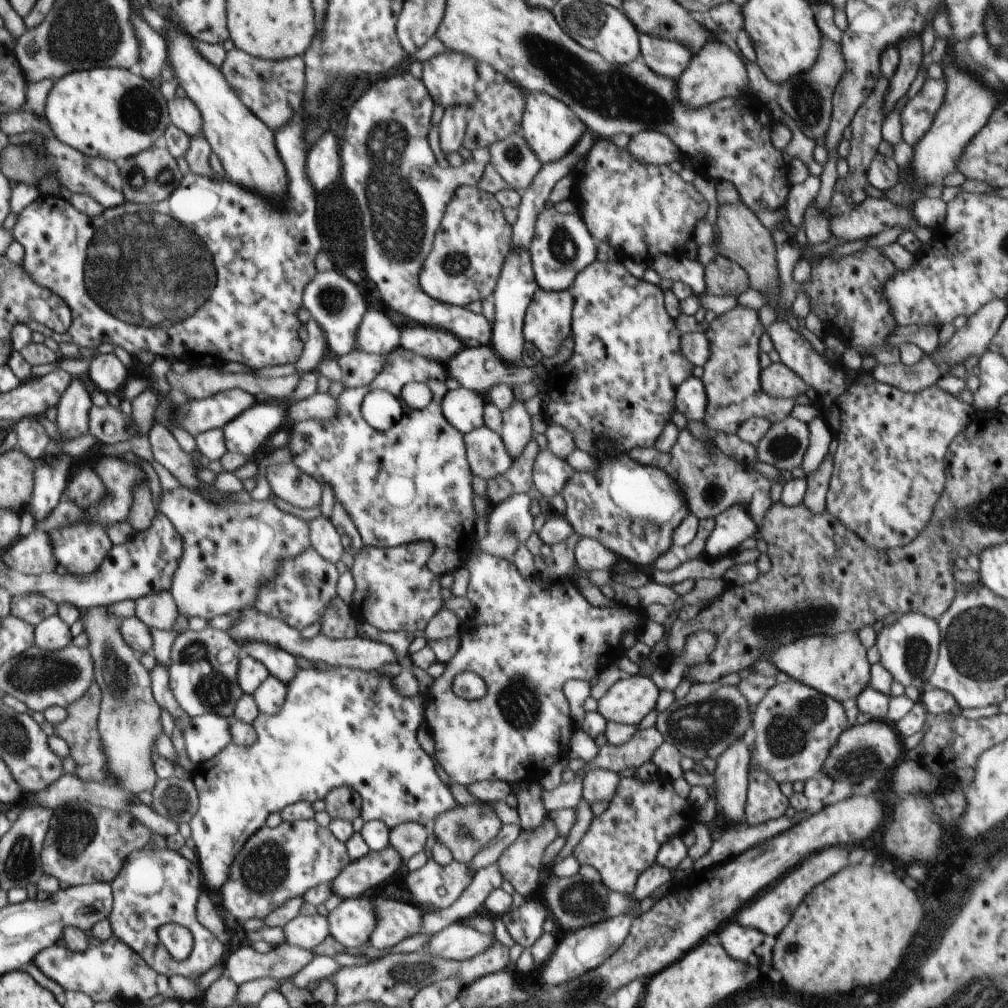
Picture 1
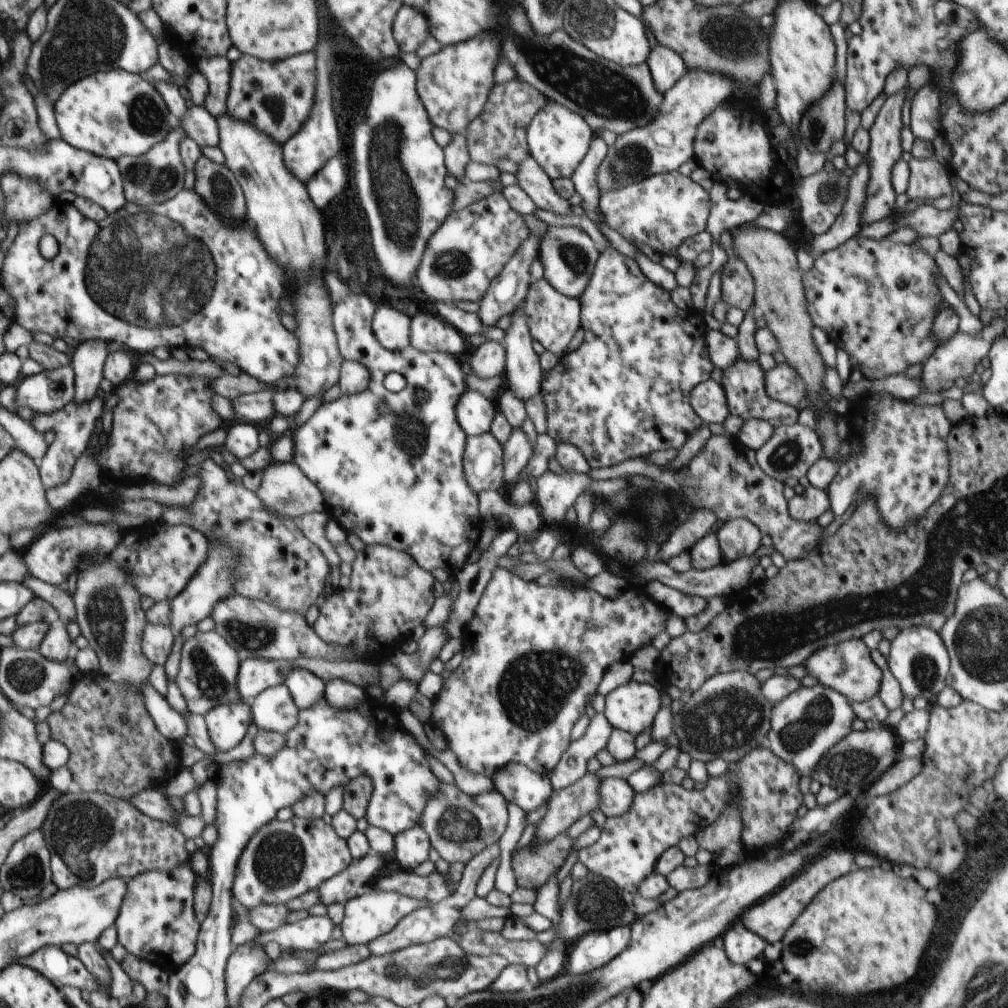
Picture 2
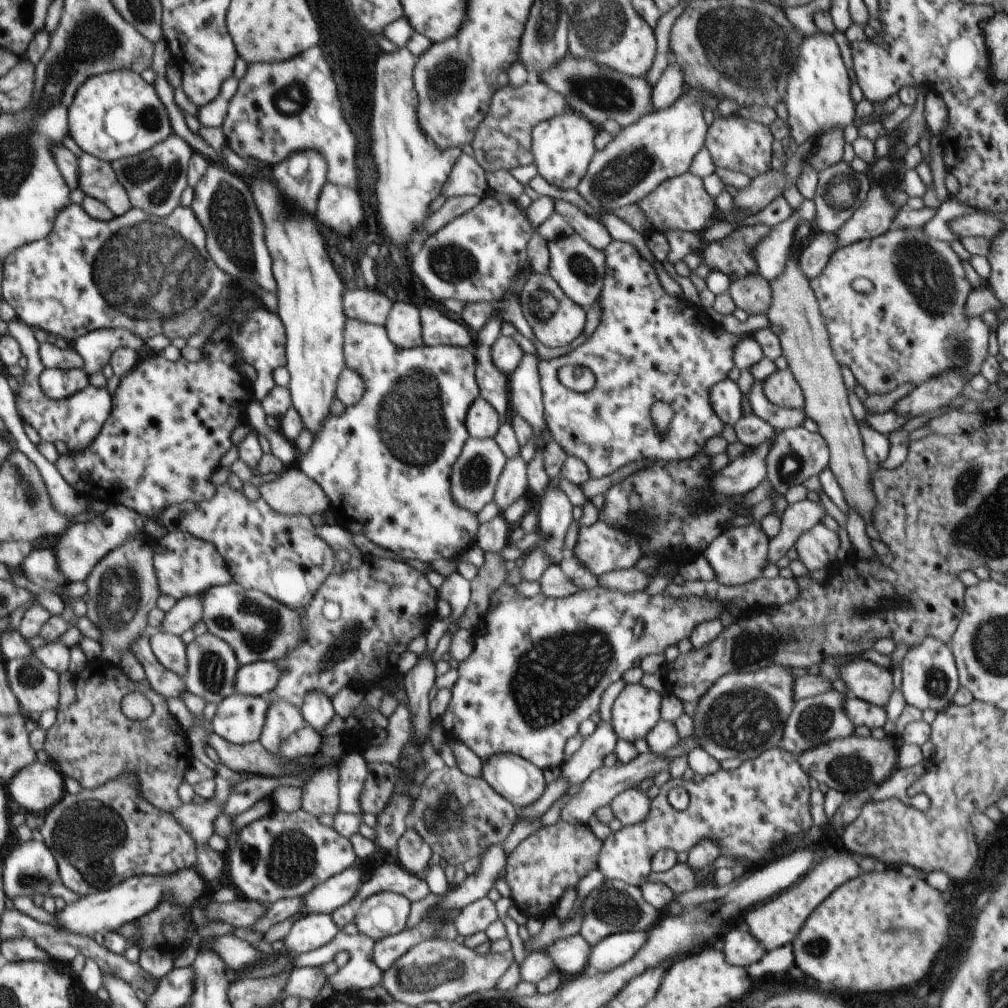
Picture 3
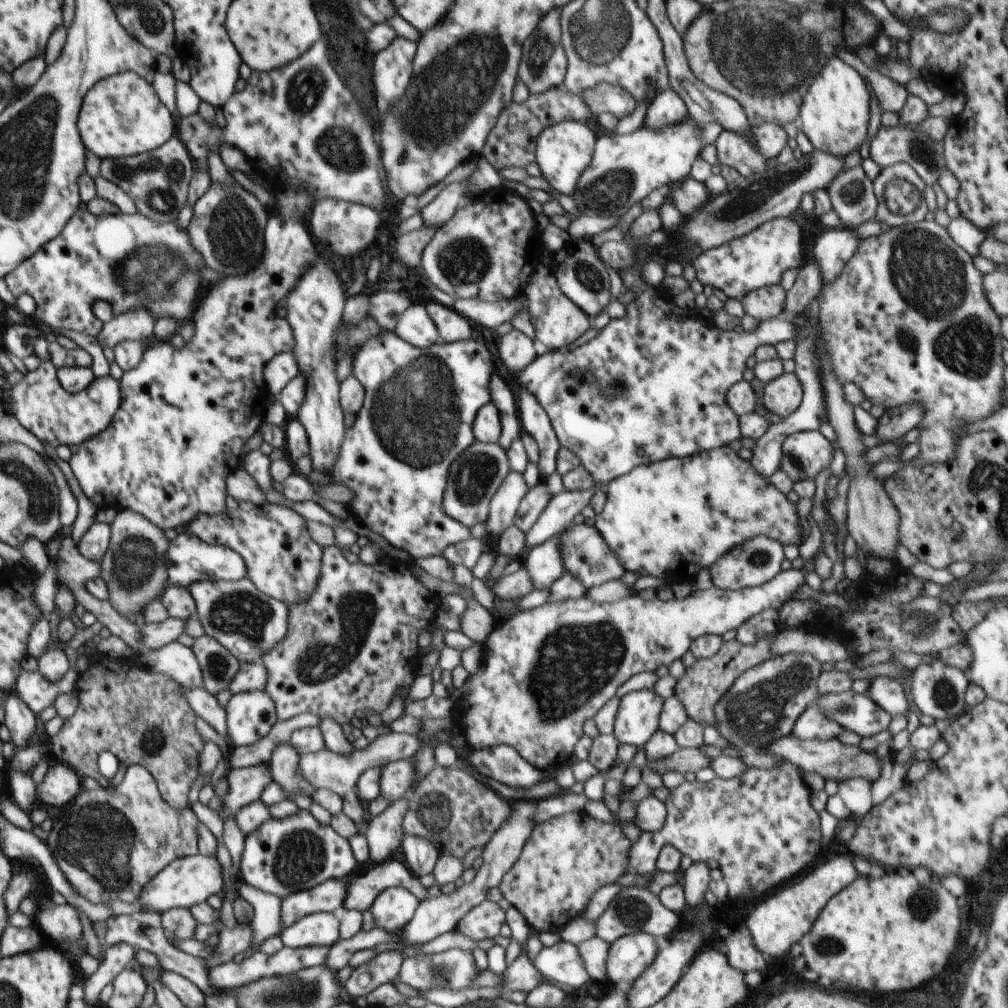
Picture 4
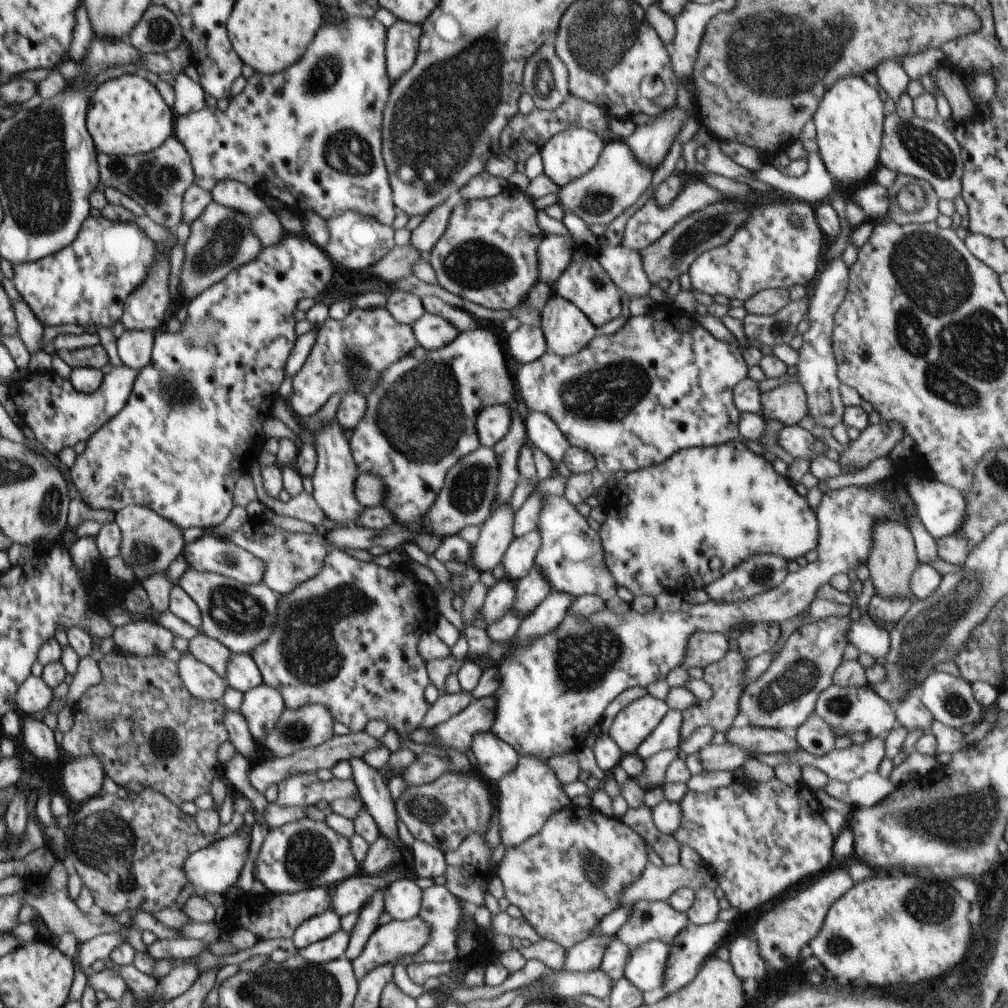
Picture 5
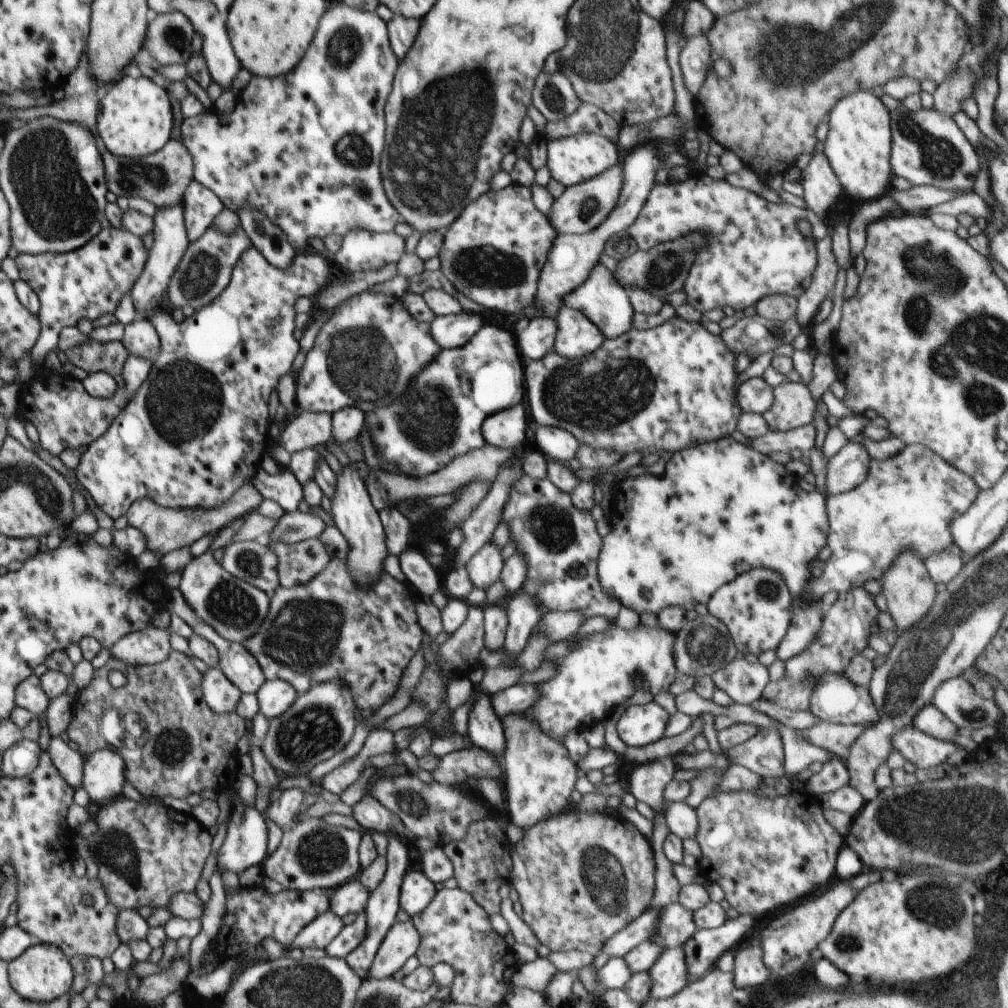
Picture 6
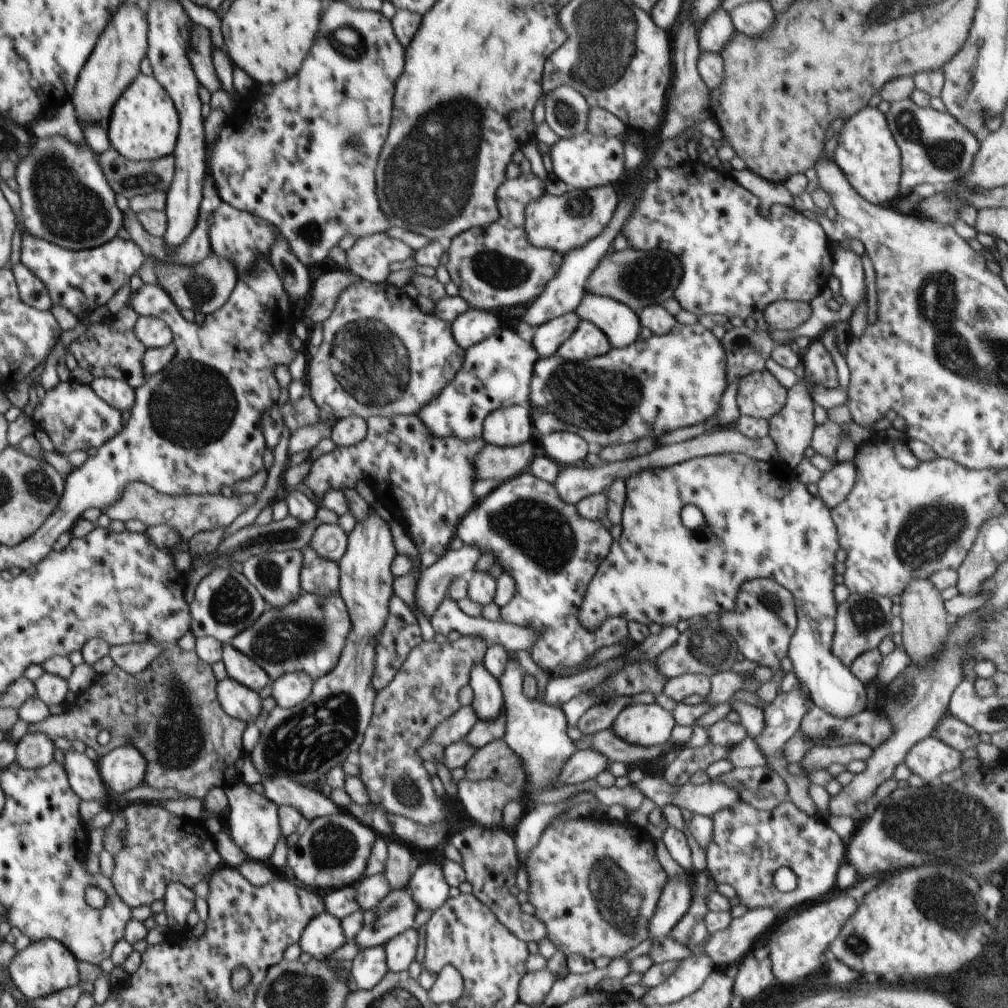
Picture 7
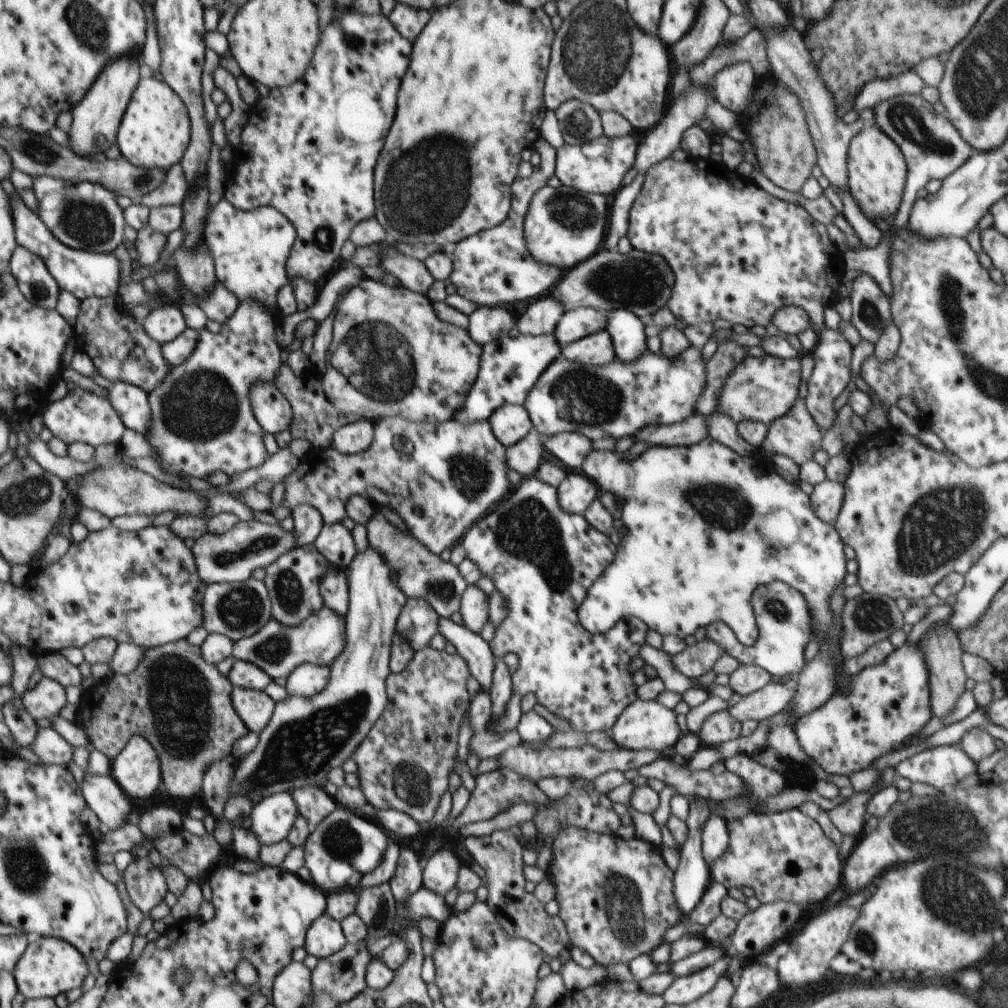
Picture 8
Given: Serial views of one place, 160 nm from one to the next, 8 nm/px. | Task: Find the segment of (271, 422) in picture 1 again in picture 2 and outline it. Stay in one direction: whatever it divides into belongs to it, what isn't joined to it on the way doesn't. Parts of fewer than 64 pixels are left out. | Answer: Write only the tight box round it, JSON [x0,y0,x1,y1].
[209,424,259,461]

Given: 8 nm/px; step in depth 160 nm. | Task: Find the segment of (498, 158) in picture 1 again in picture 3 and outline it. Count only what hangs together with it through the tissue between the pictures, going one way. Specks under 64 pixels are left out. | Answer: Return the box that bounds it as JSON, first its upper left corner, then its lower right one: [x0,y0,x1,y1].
[551,199,613,251]

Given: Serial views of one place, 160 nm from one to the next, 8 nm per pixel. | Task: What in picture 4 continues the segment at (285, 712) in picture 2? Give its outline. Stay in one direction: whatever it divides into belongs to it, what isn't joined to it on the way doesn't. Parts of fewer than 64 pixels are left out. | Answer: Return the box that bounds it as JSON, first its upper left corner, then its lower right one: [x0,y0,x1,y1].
[268,744,318,799]

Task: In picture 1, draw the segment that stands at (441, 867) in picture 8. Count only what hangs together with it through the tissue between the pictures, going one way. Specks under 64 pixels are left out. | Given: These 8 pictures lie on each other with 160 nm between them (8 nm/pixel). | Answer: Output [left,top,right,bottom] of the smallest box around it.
[327,894,377,948]

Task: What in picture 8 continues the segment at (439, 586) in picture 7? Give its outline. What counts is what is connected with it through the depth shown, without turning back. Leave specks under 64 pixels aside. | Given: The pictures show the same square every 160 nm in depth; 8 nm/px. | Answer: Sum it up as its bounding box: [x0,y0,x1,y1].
[395,599,439,652]

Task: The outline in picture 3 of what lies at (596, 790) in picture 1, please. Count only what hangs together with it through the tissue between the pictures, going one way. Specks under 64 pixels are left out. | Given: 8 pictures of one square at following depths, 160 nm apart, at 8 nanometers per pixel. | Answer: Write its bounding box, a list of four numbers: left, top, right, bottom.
[610,789,652,825]

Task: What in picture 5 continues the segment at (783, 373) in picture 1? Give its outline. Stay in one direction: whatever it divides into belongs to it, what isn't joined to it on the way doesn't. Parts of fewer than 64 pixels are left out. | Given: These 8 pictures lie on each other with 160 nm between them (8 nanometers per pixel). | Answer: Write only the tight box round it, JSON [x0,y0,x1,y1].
[761,383,807,426]

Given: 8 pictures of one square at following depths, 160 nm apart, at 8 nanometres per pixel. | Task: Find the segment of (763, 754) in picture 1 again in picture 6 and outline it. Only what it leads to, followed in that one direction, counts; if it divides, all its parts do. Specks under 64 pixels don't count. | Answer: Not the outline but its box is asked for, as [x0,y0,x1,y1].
[803,755,849,796]

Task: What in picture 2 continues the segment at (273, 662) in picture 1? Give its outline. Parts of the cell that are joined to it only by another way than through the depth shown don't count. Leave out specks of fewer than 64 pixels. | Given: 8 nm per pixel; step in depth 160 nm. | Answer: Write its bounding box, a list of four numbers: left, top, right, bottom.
[284,669,325,710]

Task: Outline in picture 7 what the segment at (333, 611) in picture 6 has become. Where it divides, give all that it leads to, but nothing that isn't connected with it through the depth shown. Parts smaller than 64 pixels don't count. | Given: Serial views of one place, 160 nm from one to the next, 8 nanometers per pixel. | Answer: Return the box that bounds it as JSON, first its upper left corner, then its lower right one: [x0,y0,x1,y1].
[230,591,423,692]

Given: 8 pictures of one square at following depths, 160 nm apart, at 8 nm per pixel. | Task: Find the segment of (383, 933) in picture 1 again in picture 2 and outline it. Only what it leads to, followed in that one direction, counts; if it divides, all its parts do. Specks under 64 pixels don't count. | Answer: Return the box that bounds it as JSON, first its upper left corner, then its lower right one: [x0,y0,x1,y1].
[367,843,500,957]

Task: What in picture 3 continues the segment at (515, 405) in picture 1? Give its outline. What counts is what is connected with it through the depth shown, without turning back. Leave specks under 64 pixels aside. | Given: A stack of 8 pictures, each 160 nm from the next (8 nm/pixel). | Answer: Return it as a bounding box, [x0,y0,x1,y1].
[493,454,528,513]

